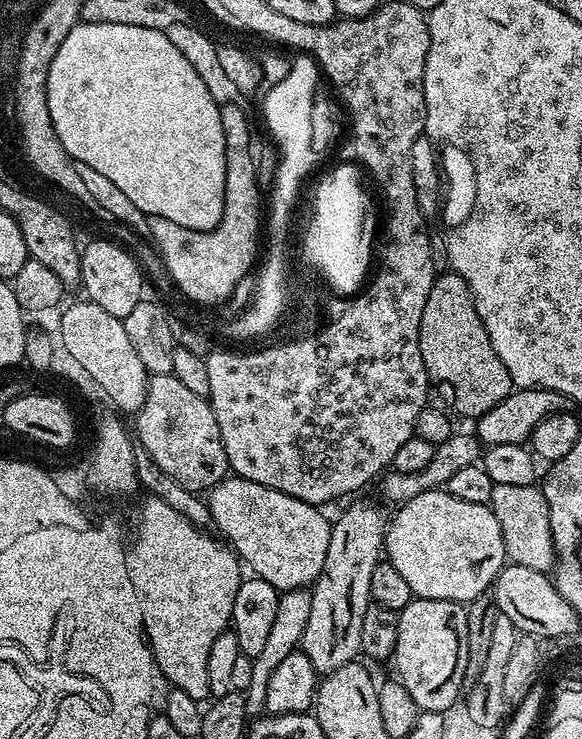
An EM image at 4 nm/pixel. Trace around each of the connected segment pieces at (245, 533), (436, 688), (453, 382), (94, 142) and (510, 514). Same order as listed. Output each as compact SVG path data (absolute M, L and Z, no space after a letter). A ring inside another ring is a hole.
M235 474L229 475L211 489L207 493L206 503L214 528L216 524L215 531L227 541L232 551L247 567L249 564L253 568L251 571L255 575L270 582L270 586L274 586L277 592L293 592L296 588L307 589L315 584L326 562L326 546L330 546L332 533L329 517L324 517L320 513L323 511L317 505L307 504L290 494L282 494L270 486L250 482Z
M414 598L408 603L403 610L397 615L397 648L394 655L394 663L396 662L395 675L401 684L406 686L406 690L410 690L410 698L414 698L416 705L425 712L445 712L451 705L457 703L461 699L462 689L464 688L464 675L466 674L466 618L468 617L468 609L463 603L454 600L422 600Z
M448 270L445 273L445 276L444 273L437 275L434 286L430 286L426 307L422 309L422 362L429 381L444 387L453 410L460 416L478 418L486 414L486 410L494 410L502 398L512 393L514 385L510 374L506 374L506 366L502 366L502 358L498 358L498 354L494 354L494 346L490 346L490 338L482 326L482 318L478 318L470 286L466 286L457 272Z
M75 24L70 34L66 34L62 46L58 46L54 60L50 62L46 78L46 102L50 106L50 118L54 122L58 142L62 142L62 146L71 154L73 160L106 175L148 218L168 218L194 231L210 231L218 226L222 218L223 191L226 190L226 142L222 138L220 105L214 98L210 98L210 90L206 90L202 78L198 78L194 66L186 62L186 57L178 51L178 46L170 42L167 31L120 24Z
M535 483L526 486L493 484L490 507L498 518L498 526L502 526L505 557L518 566L530 566L530 570L547 573L553 567L556 551L552 545L548 503L543 491Z

